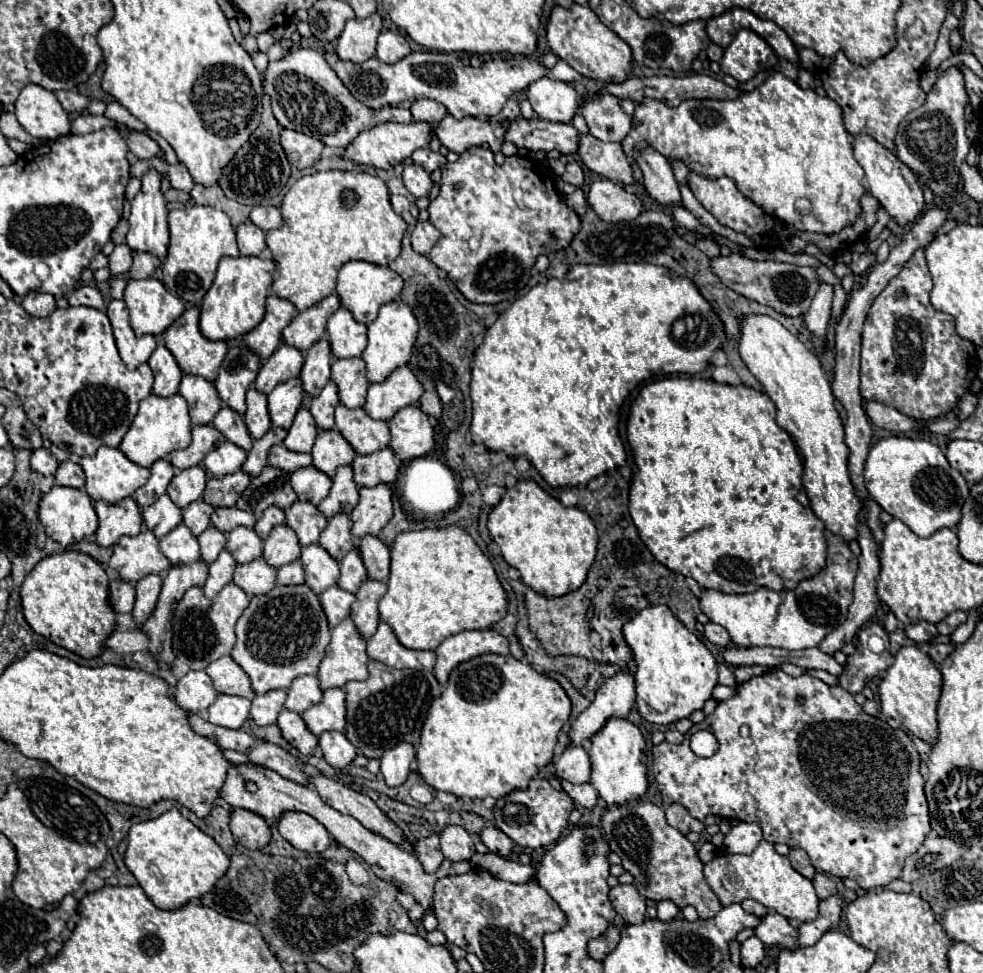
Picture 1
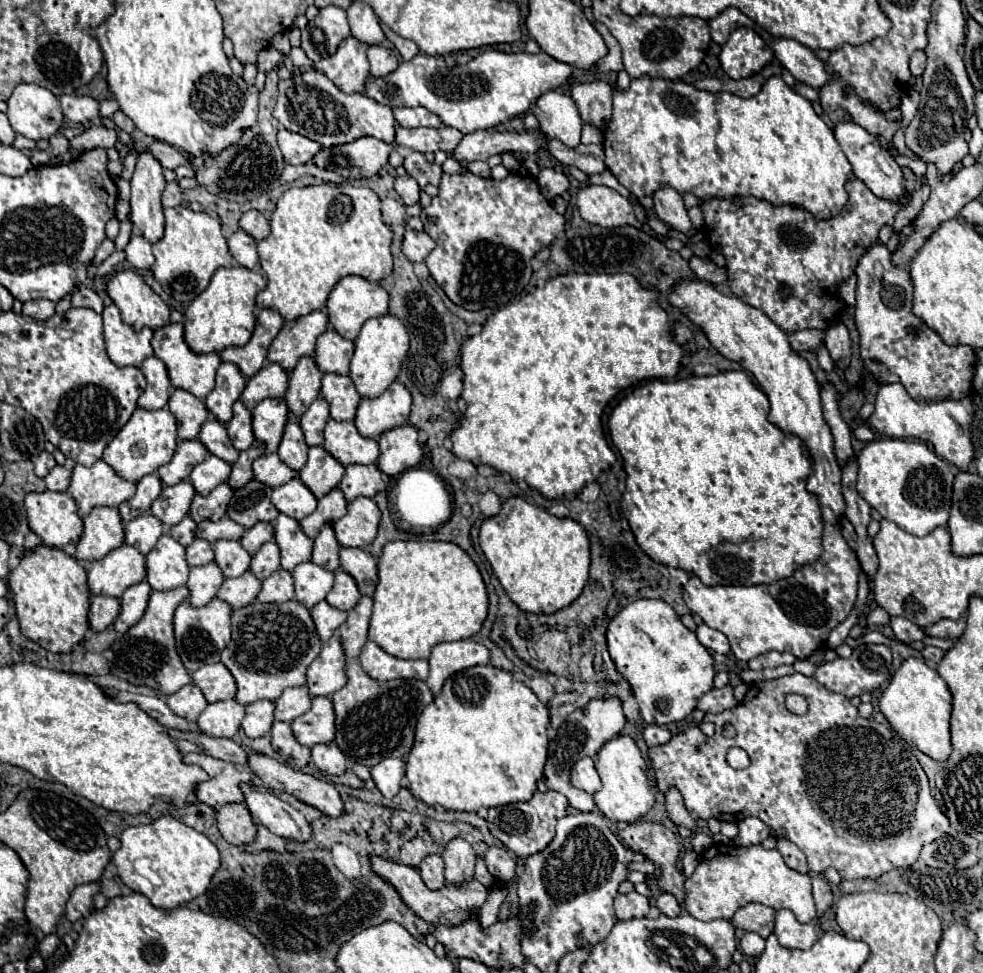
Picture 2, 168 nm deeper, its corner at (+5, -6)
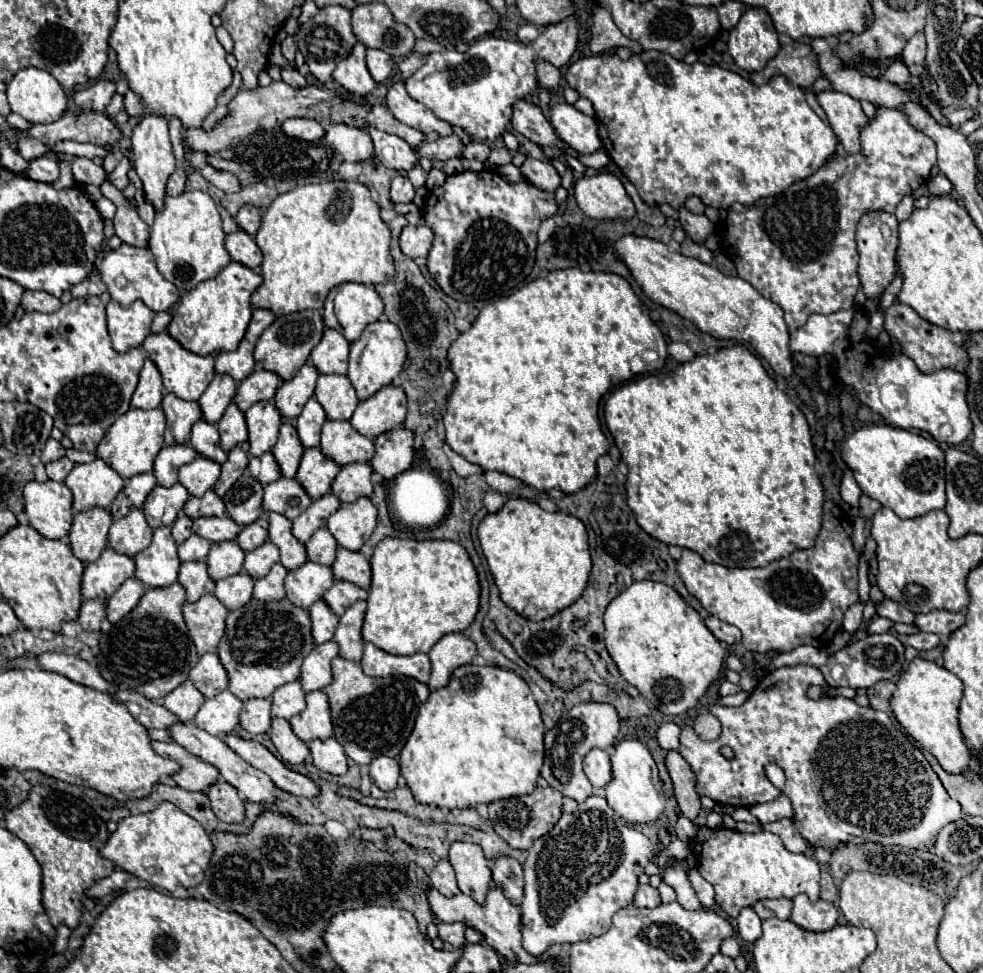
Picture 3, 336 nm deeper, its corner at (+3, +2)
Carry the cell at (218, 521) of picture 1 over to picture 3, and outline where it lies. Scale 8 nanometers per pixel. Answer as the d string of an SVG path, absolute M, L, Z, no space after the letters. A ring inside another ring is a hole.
M199 517L193 521L193 533L215 543L215 541L231 541L237 539L241 527L231 521L231 517Z

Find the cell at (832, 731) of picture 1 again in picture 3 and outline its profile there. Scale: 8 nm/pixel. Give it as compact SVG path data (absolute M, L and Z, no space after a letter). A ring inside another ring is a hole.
M793 665L793 667L781 667L781 669L775 669L775 671L769 671L765 673L765 677L757 683L757 687L753 689L753 693L749 695L749 699L739 705L739 707L719 707L719 705L713 705L711 707L711 713L721 721L721 727L723 727L723 733L717 741L701 741L695 733L693 727L683 727L681 731L681 745L679 745L679 753L681 757L689 763L691 771L695 773L697 777L697 793L699 797L709 797L713 799L717 805L731 805L731 807L751 807L751 805L757 805L757 803L767 803L767 801L773 801L775 797L779 797L779 793L787 795L791 799L791 805L795 809L795 827L797 831L801 833L801 837L807 841L807 845L815 851L817 847L823 847L823 849L829 849L829 851L835 851L841 843L843 845L861 845L863 841L873 841L873 843L881 843L881 845L903 845L903 847L909 847L909 849L921 849L921 851L931 851L933 849L933 843L935 843L935 837L937 833L949 825L951 821L957 821L963 817L963 811L959 807L959 803L955 799L951 799L945 791L945 787L941 785L937 773L931 769L931 765L927 763L927 759L923 757L923 753L919 751L919 747L915 745L915 741L903 731L903 727L899 723L893 725L893 721L889 719L889 715L885 715L883 711L875 711L871 707L859 707L853 699L845 699L841 695L825 695L821 699L809 699L805 693L811 685L819 685L823 687L825 691L827 689L833 689L827 685L825 677L821 675L821 671L817 667L811 667L811 665ZM721 747L731 747L735 757L733 759L727 759L721 755ZM767 763L777 763L783 771L785 771L785 787L783 789L777 789L765 775L763 771L763 765Z

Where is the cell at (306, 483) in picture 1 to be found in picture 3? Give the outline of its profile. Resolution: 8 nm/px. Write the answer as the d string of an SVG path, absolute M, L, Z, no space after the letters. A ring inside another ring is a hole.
M281 477L279 481L265 485L265 495L263 495L265 511L275 511L289 519L295 519L299 513L307 509L309 503L311 497L297 479Z

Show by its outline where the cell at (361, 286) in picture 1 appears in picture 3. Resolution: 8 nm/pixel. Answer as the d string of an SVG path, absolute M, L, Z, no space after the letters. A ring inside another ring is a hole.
M349 281L329 291L323 307L323 321L353 343L369 323L381 317L381 313L383 299L375 287Z

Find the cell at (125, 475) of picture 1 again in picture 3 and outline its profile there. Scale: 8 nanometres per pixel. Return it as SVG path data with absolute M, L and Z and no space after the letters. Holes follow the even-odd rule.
M95 457L91 463L77 463L65 479L73 491L73 509L85 511L91 507L109 507L123 491L125 481L103 459Z

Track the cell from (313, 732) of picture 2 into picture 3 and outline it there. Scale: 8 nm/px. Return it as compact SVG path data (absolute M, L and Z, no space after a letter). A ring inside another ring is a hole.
M311 691L307 695L307 707L303 713L297 713L291 717L293 733L301 741L313 741L313 739L327 739L333 735L331 725L331 707L327 701L327 695L323 691Z

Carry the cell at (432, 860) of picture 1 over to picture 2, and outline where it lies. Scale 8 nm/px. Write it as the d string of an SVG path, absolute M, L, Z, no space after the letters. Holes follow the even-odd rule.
M433 855L433 857L425 857L425 861L419 865L419 875L425 881L425 885L433 891L443 889L447 885L445 875L443 875L443 859L441 855Z

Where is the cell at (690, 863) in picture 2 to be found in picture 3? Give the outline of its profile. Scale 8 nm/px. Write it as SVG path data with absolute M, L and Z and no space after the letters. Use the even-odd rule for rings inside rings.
M689 869L687 875L689 875L689 881L691 881L691 885L693 885L693 889L695 889L699 901L701 901L705 907L713 907L713 905L715 905L715 901L713 901L713 887L699 875L697 869Z

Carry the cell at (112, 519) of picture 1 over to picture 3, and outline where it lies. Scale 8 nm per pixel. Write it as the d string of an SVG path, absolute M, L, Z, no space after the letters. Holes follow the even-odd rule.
M93 507L81 511L73 517L73 527L69 533L69 543L75 553L85 563L97 561L101 551L107 547L107 533L113 523L109 509Z

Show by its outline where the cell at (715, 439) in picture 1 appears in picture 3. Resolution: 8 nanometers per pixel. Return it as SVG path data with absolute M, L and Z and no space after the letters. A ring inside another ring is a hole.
M735 345L729 349L721 349L715 355L695 357L693 361L677 365L669 373L653 373L640 376L629 381L621 389L613 391L605 401L605 423L621 451L623 463L629 467L627 475L627 505L635 513L641 529L663 541L665 545L679 545L683 549L691 549L699 553L707 563L727 565L727 567L763 567L779 557L789 557L795 549L811 549L815 545L815 537L821 529L821 509L824 505L824 489L821 479L815 471L816 453L809 433L809 425L801 409L775 387L775 381L769 379L761 361L743 345Z

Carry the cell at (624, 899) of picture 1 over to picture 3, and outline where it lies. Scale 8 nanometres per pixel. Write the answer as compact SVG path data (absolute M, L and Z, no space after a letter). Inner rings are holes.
M639 885L633 897L633 905L635 907L657 907L661 903L659 899L659 891L653 889L651 885Z

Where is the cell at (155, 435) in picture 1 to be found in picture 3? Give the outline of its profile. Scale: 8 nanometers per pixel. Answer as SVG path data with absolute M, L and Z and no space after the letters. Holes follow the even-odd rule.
M161 407L157 409L129 409L121 415L109 429L103 441L97 447L97 457L101 457L109 467L113 467L123 479L129 479L139 473L153 471L153 461L165 445L165 413Z

